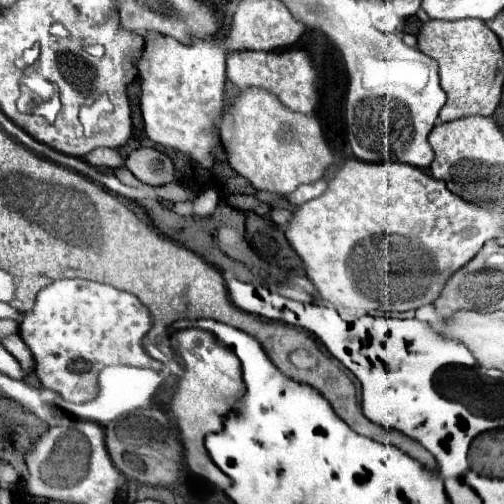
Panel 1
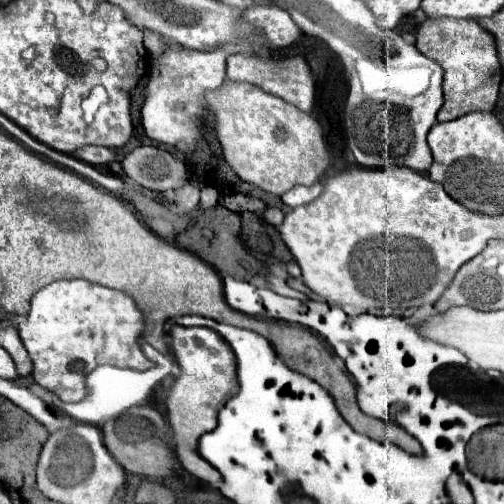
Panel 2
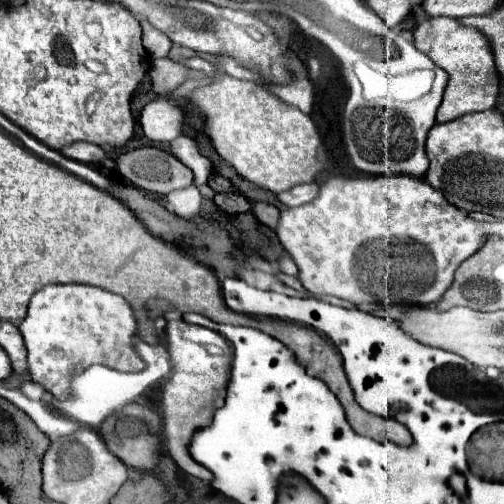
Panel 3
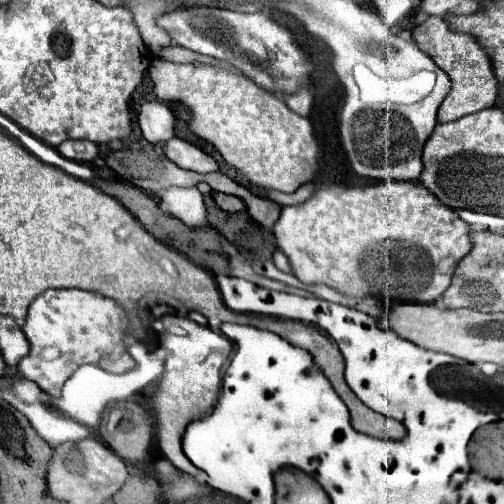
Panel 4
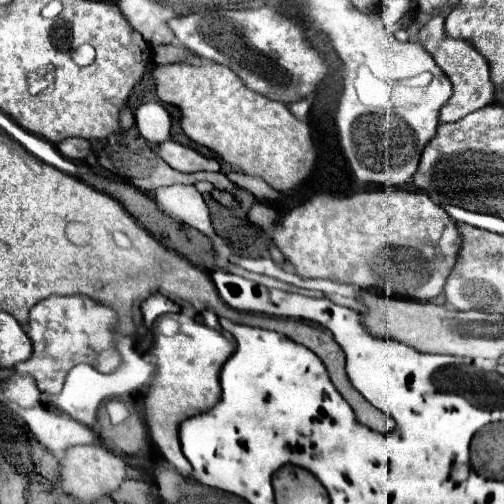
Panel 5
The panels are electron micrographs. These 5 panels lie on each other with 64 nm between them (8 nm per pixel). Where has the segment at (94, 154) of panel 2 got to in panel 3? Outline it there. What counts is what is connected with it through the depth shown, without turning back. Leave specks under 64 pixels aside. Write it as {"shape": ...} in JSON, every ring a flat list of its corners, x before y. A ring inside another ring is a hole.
{"shape":[[74,142,74,144,64,146,60,152,64,156,78,160,78,162,84,162,84,164,96,164,102,158,106,158,106,152,100,146,90,144,90,142]]}

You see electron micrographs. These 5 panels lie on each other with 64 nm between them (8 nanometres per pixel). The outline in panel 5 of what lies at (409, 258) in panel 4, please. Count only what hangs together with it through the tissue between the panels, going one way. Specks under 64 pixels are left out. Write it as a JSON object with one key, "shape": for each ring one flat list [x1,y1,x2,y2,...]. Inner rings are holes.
{"shape":[[384,188,378,192,356,192,352,196,334,196,334,194,316,194,312,196,308,202,296,206,294,210,290,210,282,222,274,228,274,244,280,248,280,252,286,256,286,260,292,262,296,274,306,276,306,278,330,278,336,282,346,282,346,284,354,284,358,288,374,288,374,292,386,296,386,298,408,298,408,300,430,300,436,298,442,288,444,282,456,262,456,252,460,246,460,236,456,232,456,222,440,208,436,206,424,192,420,190,404,190,404,188]]}

